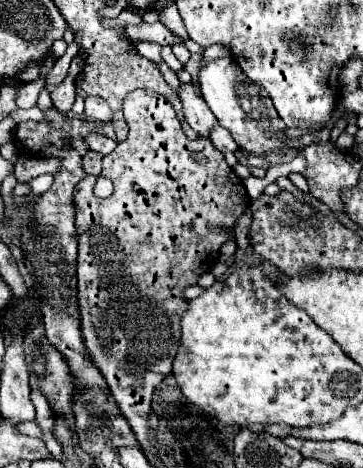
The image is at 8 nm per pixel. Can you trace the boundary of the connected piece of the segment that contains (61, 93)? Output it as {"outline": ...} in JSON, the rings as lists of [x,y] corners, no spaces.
{"outline":[[[73,58],[67,78],[51,92],[53,106],[55,106],[61,114],[67,114],[67,112],[71,110],[73,102],[75,102],[75,76],[77,76],[77,72],[81,72],[81,60],[79,60],[79,58]]]}

